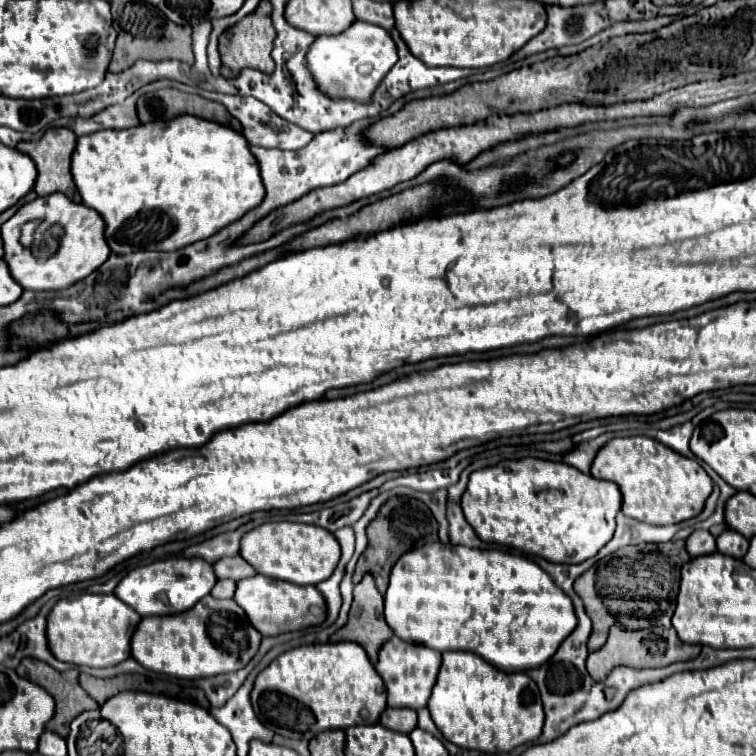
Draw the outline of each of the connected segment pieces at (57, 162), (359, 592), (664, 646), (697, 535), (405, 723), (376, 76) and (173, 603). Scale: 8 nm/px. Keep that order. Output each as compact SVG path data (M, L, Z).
M50 127L40 141L22 141L22 143L16 145L16 149L20 153L30 155L32 161L36 163L36 167L38 167L38 179L36 179L36 185L34 185L34 191L38 193L38 197L46 197L46 195L52 195L52 193L64 193L74 203L80 203L80 195L74 187L72 173L70 173L70 155L72 155L74 147L76 147L76 135L66 127L60 127L60 129Z
M364 575L364 579L354 587L354 603L348 613L348 623L338 629L330 641L354 641L362 645L370 661L376 663L380 647L394 637L382 611L384 601L372 575Z
M618 627L610 629L610 637L604 643L604 647L600 647L598 651L588 655L586 661L586 669L590 673L592 679L596 681L604 681L608 677L608 673L618 667L618 665L626 665L626 667L634 667L634 669L650 669L650 667L666 667L670 663L676 661L688 661L688 659L696 659L700 653L700 645L688 645L682 643L676 635L674 629L666 629L666 627L656 627L656 629L638 629L638 631L622 631Z
M694 531L688 539L686 539L686 549L692 557L698 555L708 555L716 551L716 539L708 533L708 531Z
M388 707L382 715L380 715L380 725L398 731L398 733L410 733L416 729L416 711L414 709L392 709Z
M354 21L352 27L348 27L348 31L340 33L340 35L320 35L310 51L308 51L308 67L314 75L314 79L320 83L320 89L330 95L330 97L348 97L348 99L356 99L362 103L368 103L372 91L378 87L378 83L384 79L384 75L396 65L398 61L398 51L396 51L396 43L392 41L390 33L384 31L382 27L372 27L372 23L360 23Z
M170 557L164 561L154 561L144 567L132 569L116 587L114 595L130 605L142 617L150 615L172 615L192 609L202 597L206 597L216 585L218 577L214 567L198 557Z

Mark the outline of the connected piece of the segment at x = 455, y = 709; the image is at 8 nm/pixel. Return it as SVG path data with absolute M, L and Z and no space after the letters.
M450 651L442 655L438 681L428 699L432 721L440 733L458 747L486 753L512 751L514 747L540 737L544 711L536 683L524 671L496 671L480 655Z

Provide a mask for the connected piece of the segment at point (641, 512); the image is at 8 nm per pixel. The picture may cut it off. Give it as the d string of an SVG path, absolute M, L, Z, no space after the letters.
M618 437L608 441L592 463L592 477L614 481L622 491L622 513L650 525L672 525L692 519L712 493L712 479L698 465L650 437Z

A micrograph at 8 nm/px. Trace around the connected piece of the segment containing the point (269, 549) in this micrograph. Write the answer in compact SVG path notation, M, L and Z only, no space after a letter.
M264 523L242 537L240 555L256 567L258 573L268 577L278 577L282 581L290 581L296 585L316 585L336 569L340 559L340 545L330 531L324 531L316 525L304 523Z

